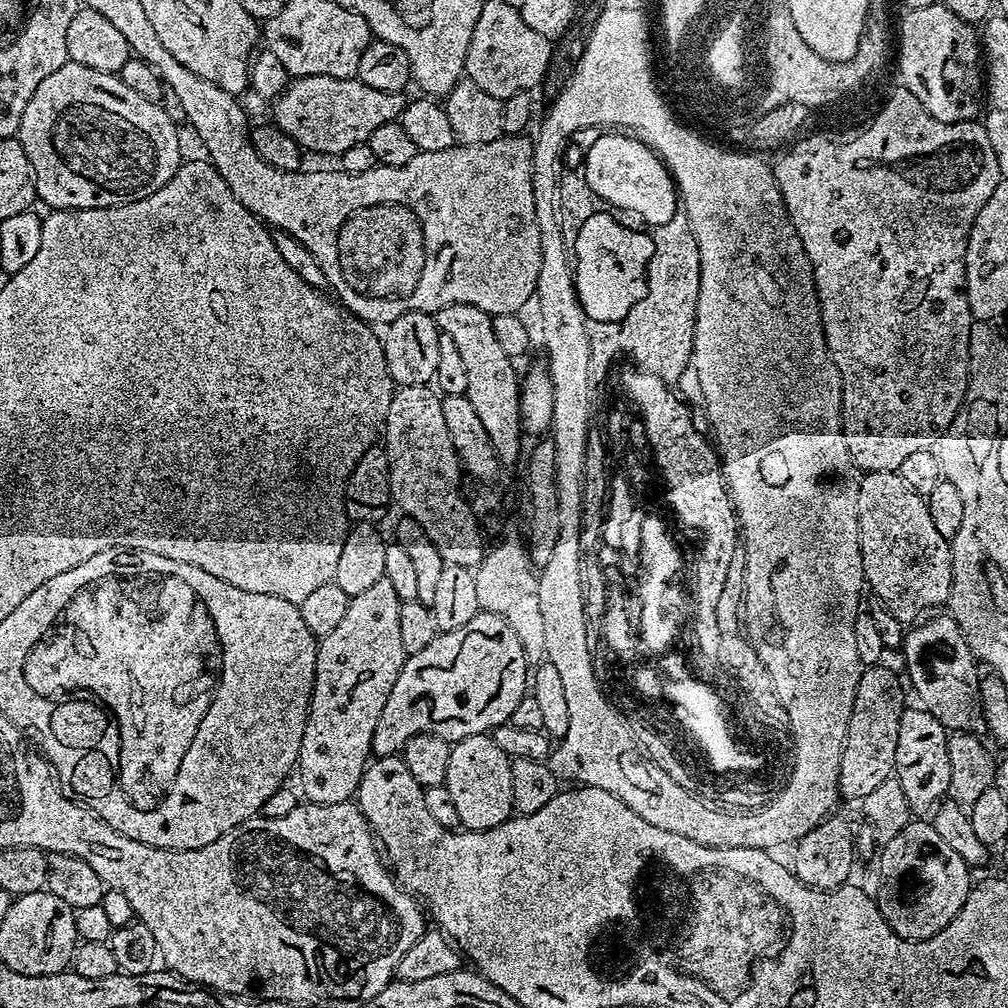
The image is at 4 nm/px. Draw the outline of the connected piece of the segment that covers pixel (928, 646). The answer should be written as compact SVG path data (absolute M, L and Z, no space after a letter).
M936 614L928 619L917 623L903 639L904 667L909 680L907 683L910 688L912 683L912 688L920 699L917 700L919 707L938 718L938 722L944 728L971 729L968 727L972 724L972 715L975 712L977 715L982 708L981 701L978 699L982 672L979 672L981 669L978 667L976 655L970 650L966 638L951 615Z

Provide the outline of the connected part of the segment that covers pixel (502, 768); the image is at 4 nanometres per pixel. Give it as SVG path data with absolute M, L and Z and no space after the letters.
M491 735L467 736L455 741L450 750L450 766L446 766L444 785L450 790L450 798L458 810L460 828L470 832L485 832L502 822L506 822L513 815L512 790L510 787L510 766L512 760L498 747L498 742L492 740Z

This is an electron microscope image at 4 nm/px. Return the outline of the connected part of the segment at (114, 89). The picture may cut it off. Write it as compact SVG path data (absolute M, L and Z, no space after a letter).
M71 62L64 64L62 70L54 70L54 74L50 74L50 78L46 78L46 82L42 82L38 90L34 90L34 98L30 98L30 106L26 106L26 114L22 114L22 126L18 133L18 139L26 150L26 158L30 158L30 166L34 166L39 203L49 204L47 207L52 210L57 208L109 208L126 202L138 202L142 198L150 198L154 190L162 190L162 186L166 186L166 182L170 182L170 178L174 178L174 174L180 168L182 155L180 156L180 136L176 133L176 124L160 107L157 101L142 98L142 94L130 90L130 86L126 86L126 82L122 82L119 75L90 70L90 66Z

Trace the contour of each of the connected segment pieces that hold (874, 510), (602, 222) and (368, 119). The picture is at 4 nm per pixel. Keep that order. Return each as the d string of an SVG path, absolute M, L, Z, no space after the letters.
M899 472L863 473L856 494L864 583L870 592L872 588L872 596L883 603L903 626L915 625L925 614L943 609L948 603L948 595L952 593L952 545L946 537L938 534L934 518L930 518L927 499L910 490L906 482L902 482Z
M603 210L594 214L581 229L578 240L578 258L580 262L574 266L574 272L580 275L580 292L586 302L586 310L600 320L623 320L632 302L648 293L647 267L655 259L656 245L653 237L646 231L634 230L616 220L609 211Z
M301 76L293 79L271 105L271 119L298 142L301 149L325 152L332 158L350 150L350 146L366 144L378 126L399 121L406 100L401 93L374 90L359 78L339 80L329 76Z

